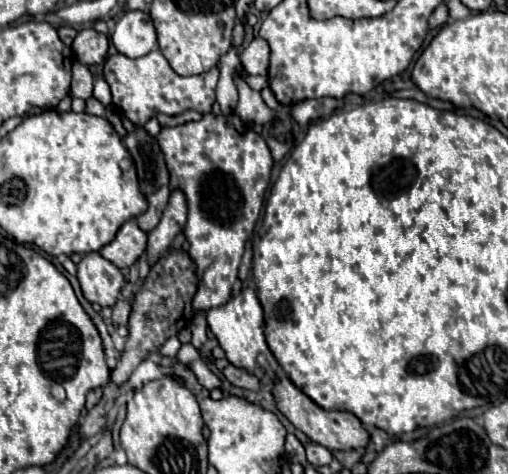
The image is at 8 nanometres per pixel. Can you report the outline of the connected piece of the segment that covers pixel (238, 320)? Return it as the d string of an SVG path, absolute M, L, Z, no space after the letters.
M246 288L238 296L230 298L226 304L208 310L206 320L208 320L212 334L216 336L218 344L220 344L220 348L226 352L226 358L230 364L246 370L248 374L254 374L260 380L260 384L276 384L278 382L280 366L264 340L262 306L252 288Z

